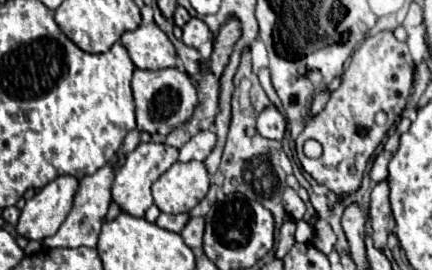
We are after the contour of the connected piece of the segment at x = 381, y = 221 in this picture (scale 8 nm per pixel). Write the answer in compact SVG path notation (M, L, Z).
M377 182L371 190L369 224L373 228L375 248L383 250L385 244L387 244L387 236L395 230L393 212L391 212L391 206L389 206L389 186L387 186L387 182Z

